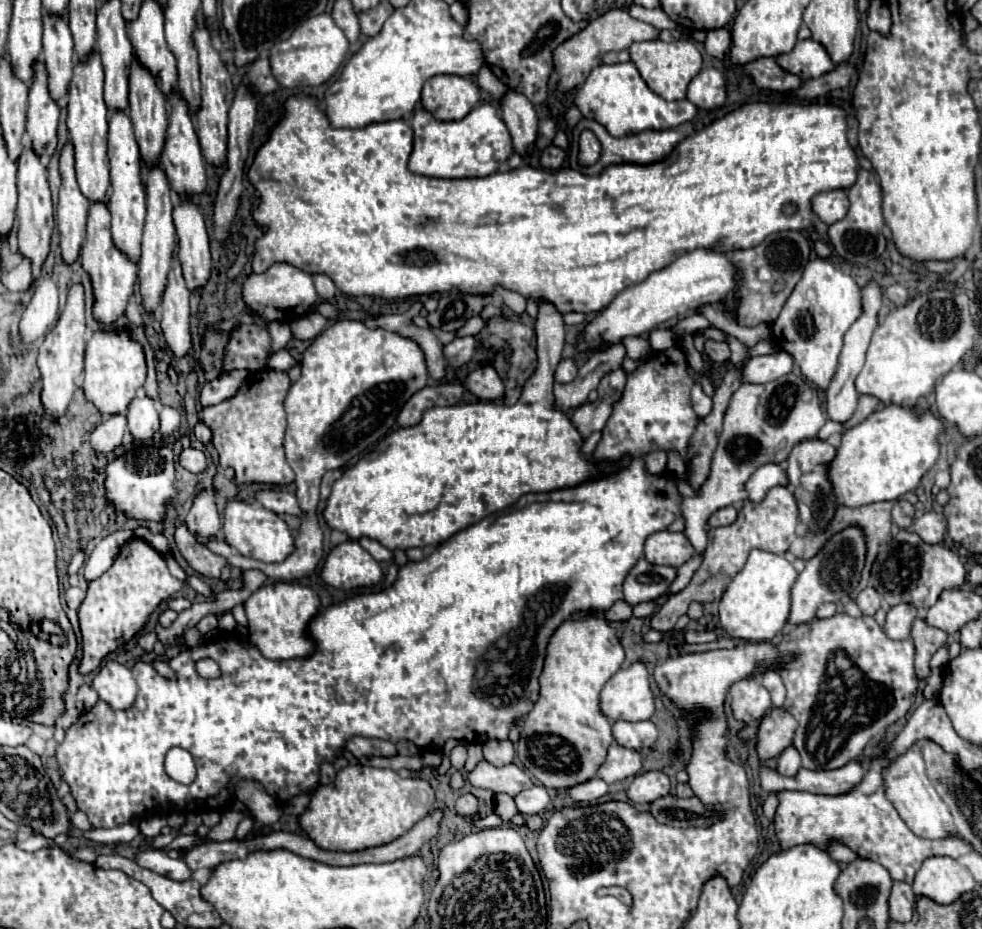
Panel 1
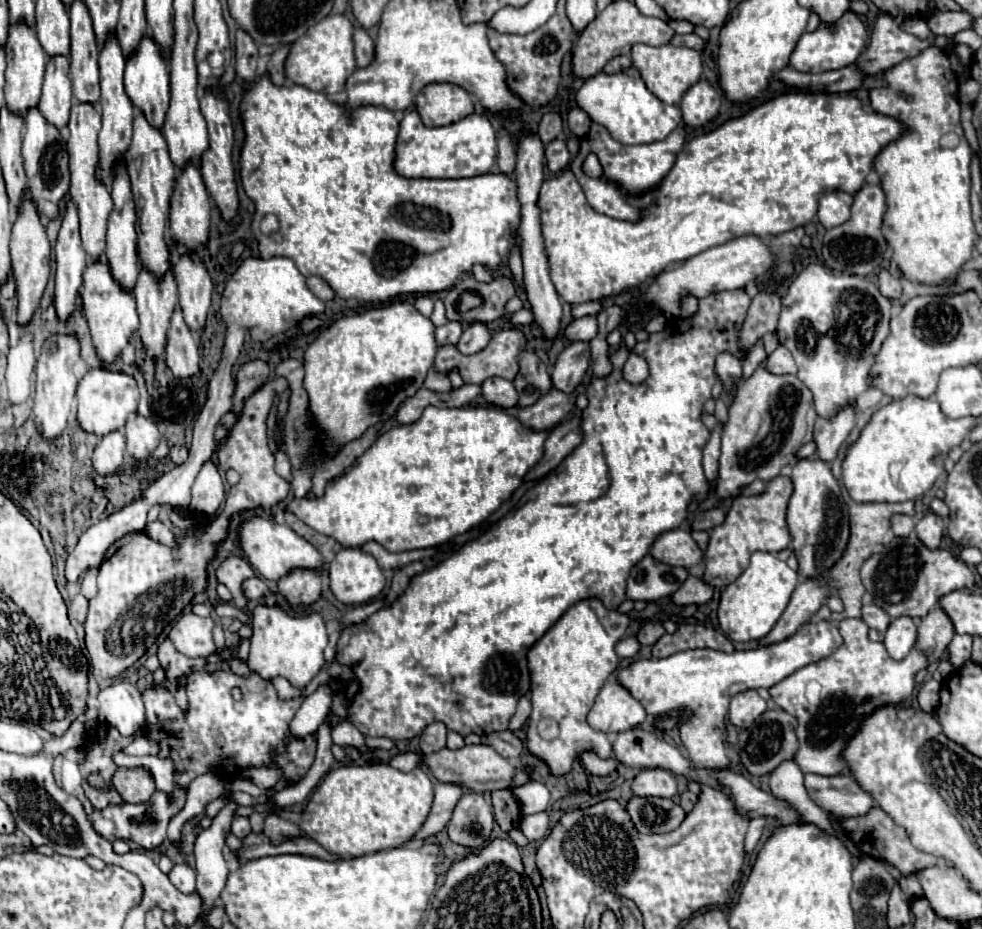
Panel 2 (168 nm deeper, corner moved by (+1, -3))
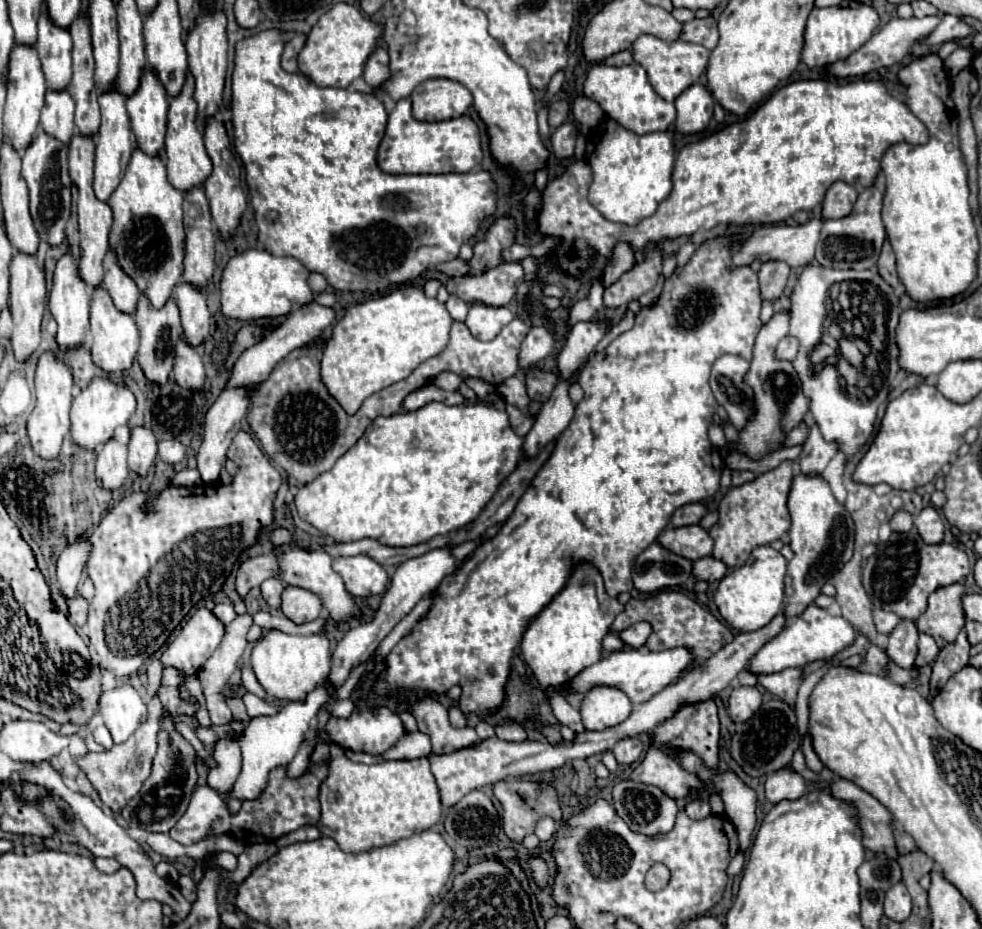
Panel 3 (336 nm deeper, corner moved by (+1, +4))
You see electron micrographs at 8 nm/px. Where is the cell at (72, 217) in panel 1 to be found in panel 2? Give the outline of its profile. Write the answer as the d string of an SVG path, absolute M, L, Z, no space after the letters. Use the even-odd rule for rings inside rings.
M66 201L62 227L56 241L56 293L54 305L60 319L66 319L76 307L76 293L82 285L82 271L88 265L88 253L82 247L78 231L78 207Z

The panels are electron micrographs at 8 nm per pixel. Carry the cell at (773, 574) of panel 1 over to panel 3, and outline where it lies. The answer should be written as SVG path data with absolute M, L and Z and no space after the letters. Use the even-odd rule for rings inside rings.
M758 546L752 550L744 566L730 570L718 584L714 602L720 610L720 616L738 632L754 632L764 628L782 610L786 566L786 558L770 546Z

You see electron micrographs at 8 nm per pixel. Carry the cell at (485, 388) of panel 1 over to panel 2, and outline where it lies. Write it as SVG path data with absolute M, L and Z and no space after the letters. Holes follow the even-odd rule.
M490 377L480 387L482 387L484 399L496 407L508 409L508 407L514 407L518 401L518 393L514 385L502 377Z

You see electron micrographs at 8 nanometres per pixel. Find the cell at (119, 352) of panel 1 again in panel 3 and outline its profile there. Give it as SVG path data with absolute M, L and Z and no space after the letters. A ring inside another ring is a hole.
M94 378L92 384L78 394L72 402L70 420L72 420L72 442L84 450L96 450L104 446L118 426L128 424L130 416L136 410L136 398L124 384L114 384L108 378Z

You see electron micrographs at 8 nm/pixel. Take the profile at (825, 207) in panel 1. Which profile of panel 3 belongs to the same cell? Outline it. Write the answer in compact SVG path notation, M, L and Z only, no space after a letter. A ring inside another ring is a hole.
M834 182L834 186L830 186L830 190L824 196L822 216L824 218L844 218L854 208L856 198L858 198L858 192L852 184Z

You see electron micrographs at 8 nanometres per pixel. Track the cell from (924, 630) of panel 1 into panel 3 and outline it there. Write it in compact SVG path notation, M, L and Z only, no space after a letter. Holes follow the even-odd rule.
M960 582L938 588L928 598L928 610L916 620L918 630L930 634L940 648L954 642L958 632L964 628L966 622L962 610L964 594L966 586Z

